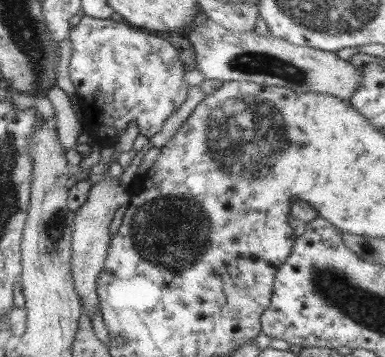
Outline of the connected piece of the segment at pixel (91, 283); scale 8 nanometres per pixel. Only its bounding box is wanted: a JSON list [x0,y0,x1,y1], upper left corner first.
[71,177,129,318]

